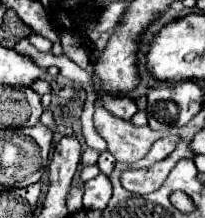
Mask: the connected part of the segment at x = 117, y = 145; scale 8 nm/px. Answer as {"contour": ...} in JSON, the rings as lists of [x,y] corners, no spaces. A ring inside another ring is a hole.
{"contour":[[[97,104],[93,115],[94,126],[98,134],[107,142],[107,150],[115,156],[117,162],[137,162],[147,156],[153,142],[163,134],[145,128],[135,128],[127,120],[115,118],[101,104]]]}

